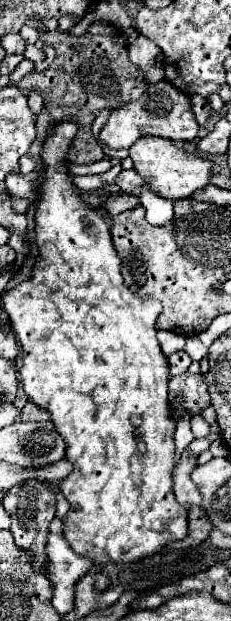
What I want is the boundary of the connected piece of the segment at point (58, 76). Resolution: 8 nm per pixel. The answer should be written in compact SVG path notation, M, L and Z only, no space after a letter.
M93 23L89 31L81 37L71 37L63 31L43 31L39 29L39 35L45 43L53 45L57 49L55 61L41 73L31 71L19 81L19 89L27 95L31 89L37 89L45 101L45 107L51 113L53 121L71 119L77 123L79 131L73 139L73 151L69 159L73 163L95 163L105 157L101 145L95 141L91 133L93 119L103 109L117 109L119 105L127 105L131 101L137 101L149 87L145 75L141 69L131 63L127 55L127 41L121 31L117 31L109 23Z

